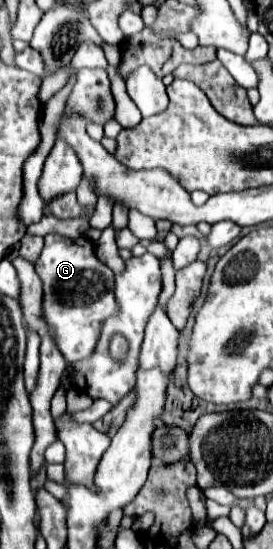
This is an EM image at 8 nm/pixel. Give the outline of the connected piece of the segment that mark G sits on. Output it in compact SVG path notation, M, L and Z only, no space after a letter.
M48 234L44 240L44 250L36 260L36 272L44 284L42 318L66 362L78 362L94 352L102 322L116 312L114 272L96 258L92 242L84 236L72 240L60 234Z

